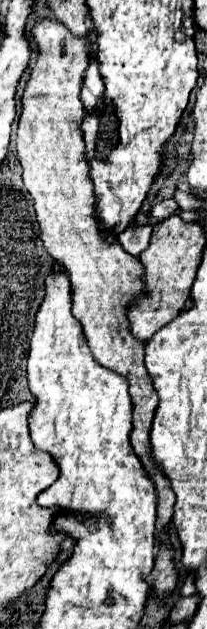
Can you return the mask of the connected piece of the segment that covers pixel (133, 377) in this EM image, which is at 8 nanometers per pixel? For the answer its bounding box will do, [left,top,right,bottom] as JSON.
[17,18,155,462]

